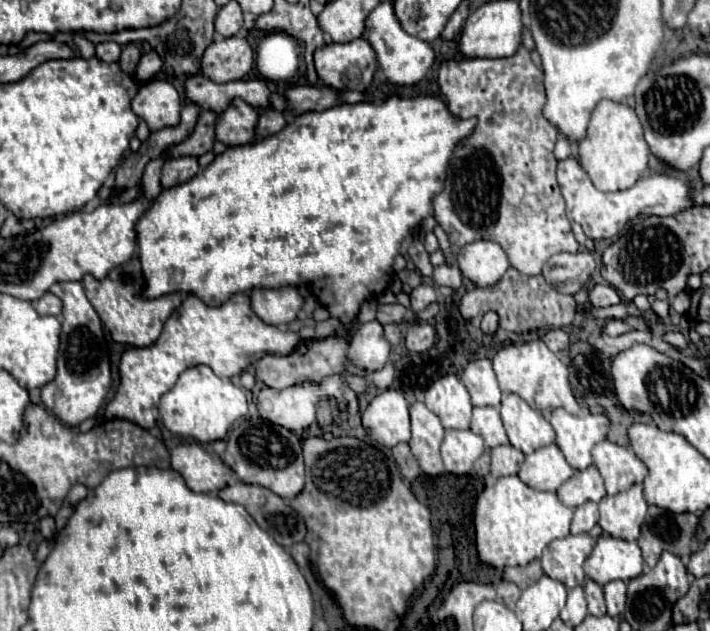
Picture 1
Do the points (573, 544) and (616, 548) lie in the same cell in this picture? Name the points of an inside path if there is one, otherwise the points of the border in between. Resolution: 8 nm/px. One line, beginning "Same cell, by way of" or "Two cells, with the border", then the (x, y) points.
Two cells, with the border (586, 577), (583, 568), (584, 561), (586, 561), (586, 559), (590, 556), (590, 553), (592, 553), (594, 545)

